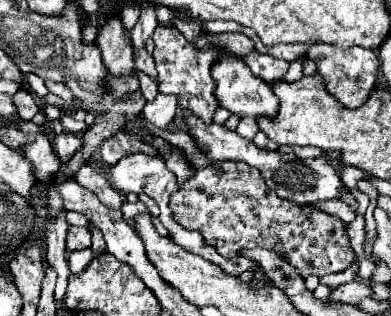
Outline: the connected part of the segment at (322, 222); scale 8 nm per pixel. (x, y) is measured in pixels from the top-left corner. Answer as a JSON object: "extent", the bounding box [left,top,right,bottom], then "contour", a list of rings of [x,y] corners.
{"extent":[170,161,356,275],"contour":[[[218,161],[204,169],[194,171],[194,177],[182,185],[180,191],[176,191],[170,197],[170,209],[174,219],[184,229],[196,229],[204,237],[208,245],[212,245],[222,257],[236,257],[244,249],[272,249],[280,257],[284,257],[298,275],[328,275],[328,273],[340,273],[348,269],[356,261],[356,253],[350,245],[350,237],[346,233],[346,223],[340,221],[334,215],[328,215],[326,211],[314,207],[314,205],[298,205],[286,199],[280,199],[272,189],[264,185],[262,175],[258,169],[248,167],[244,163],[234,161]]]}

